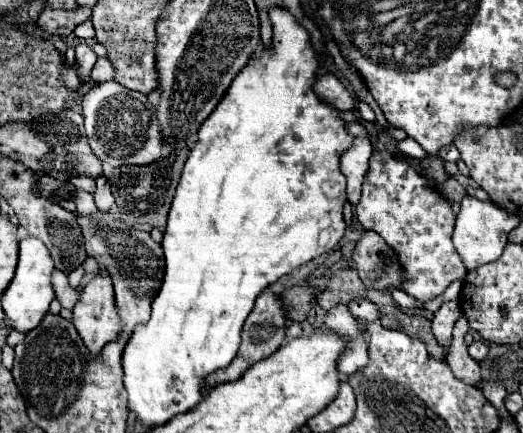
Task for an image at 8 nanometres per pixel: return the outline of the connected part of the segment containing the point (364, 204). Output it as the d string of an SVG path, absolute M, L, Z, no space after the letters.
M373 151L369 161L369 171L363 179L363 197L355 207L357 219L363 229L371 229L379 233L385 243L397 253L401 269L403 269L403 285L401 289L415 297L417 301L429 301L439 297L453 281L463 279L465 265L451 243L453 227L455 227L455 213L453 201L445 199L437 189L427 189L427 181L419 177L419 173L399 157L393 157L389 151Z

